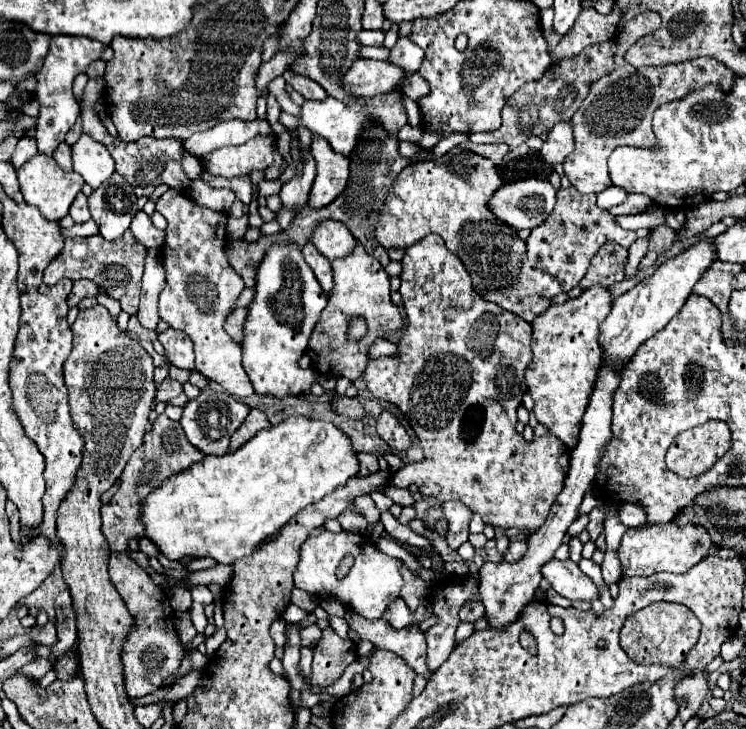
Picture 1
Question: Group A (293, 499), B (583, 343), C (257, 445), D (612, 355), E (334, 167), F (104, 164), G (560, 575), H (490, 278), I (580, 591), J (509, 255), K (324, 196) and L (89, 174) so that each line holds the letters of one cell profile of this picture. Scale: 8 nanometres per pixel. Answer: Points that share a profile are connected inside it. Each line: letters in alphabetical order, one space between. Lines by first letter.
A C
B
D
E K
F L
G I
H J

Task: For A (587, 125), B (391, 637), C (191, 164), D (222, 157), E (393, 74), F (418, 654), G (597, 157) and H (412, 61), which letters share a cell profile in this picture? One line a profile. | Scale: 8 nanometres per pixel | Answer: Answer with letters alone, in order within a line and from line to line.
A G
B F
C
D
E
H

